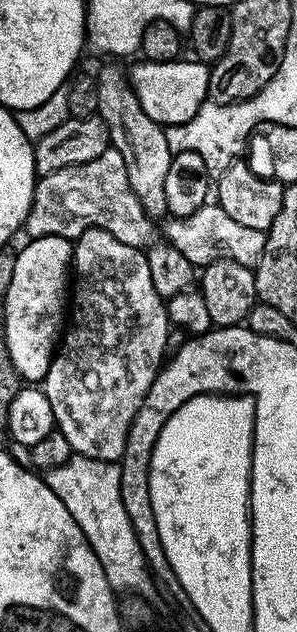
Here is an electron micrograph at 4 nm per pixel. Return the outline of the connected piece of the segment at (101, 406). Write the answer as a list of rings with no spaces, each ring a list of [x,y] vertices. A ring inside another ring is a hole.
[[[93,229],[93,230],[86,230],[86,232],[80,236],[80,238],[74,243],[73,246],[73,297],[70,299],[69,302],[69,320],[101,320],[101,318],[85,318],[87,314],[121,314],[121,316],[143,316],[143,328],[141,328],[141,324],[135,324],[135,326],[139,326],[135,332],[141,332],[143,330],[143,344],[125,344],[125,346],[121,346],[121,350],[117,350],[117,354],[113,354],[111,350],[107,350],[107,346],[71,346],[68,344],[66,341],[62,343],[58,347],[57,350],[57,357],[52,361],[51,367],[49,368],[49,372],[44,376],[42,383],[41,383],[41,388],[45,392],[45,396],[49,400],[49,404],[53,404],[53,414],[55,416],[55,425],[57,427],[58,433],[63,433],[63,438],[65,441],[68,442],[69,445],[72,446],[74,453],[78,455],[78,457],[81,458],[92,458],[93,460],[105,460],[106,462],[119,462],[120,459],[123,457],[123,453],[125,452],[125,446],[127,444],[127,437],[129,436],[129,430],[131,428],[131,425],[133,424],[133,420],[137,416],[137,412],[140,410],[140,408],[143,407],[143,401],[145,400],[145,396],[149,392],[149,388],[153,384],[153,380],[155,377],[159,374],[160,369],[165,361],[165,353],[163,354],[163,349],[166,348],[167,346],[167,330],[169,331],[169,323],[167,321],[167,307],[165,305],[165,298],[164,295],[159,295],[159,290],[157,287],[155,287],[155,278],[153,275],[153,267],[147,263],[147,256],[146,253],[140,247],[138,246],[130,246],[129,244],[121,244],[121,240],[117,240],[113,235],[110,234],[107,230],[101,230],[101,229]]]

